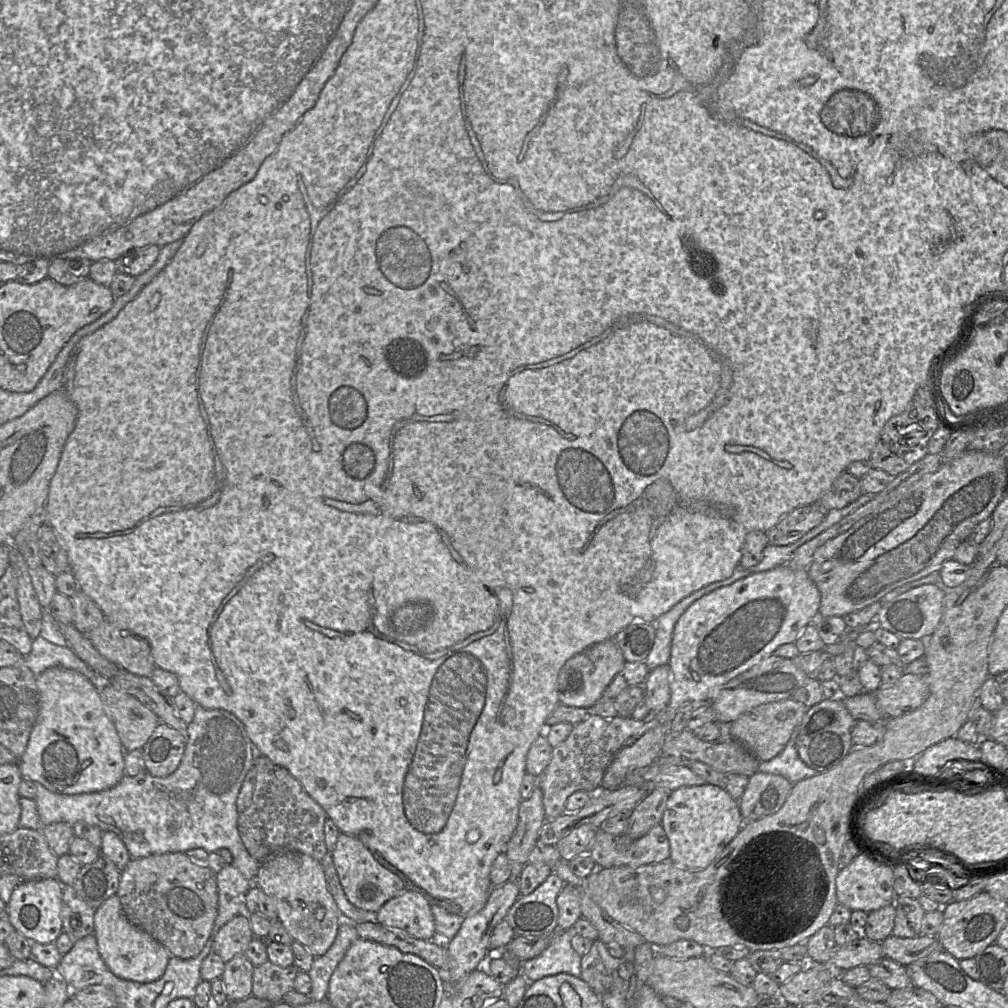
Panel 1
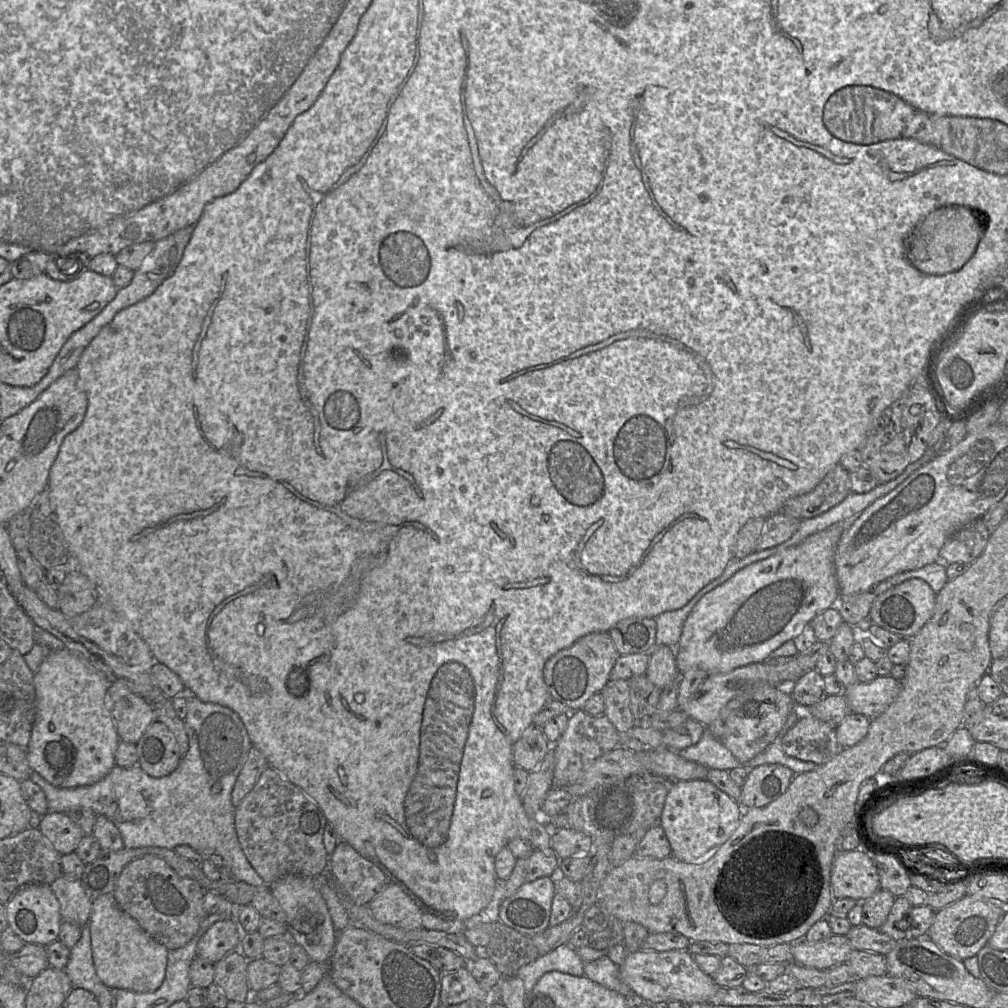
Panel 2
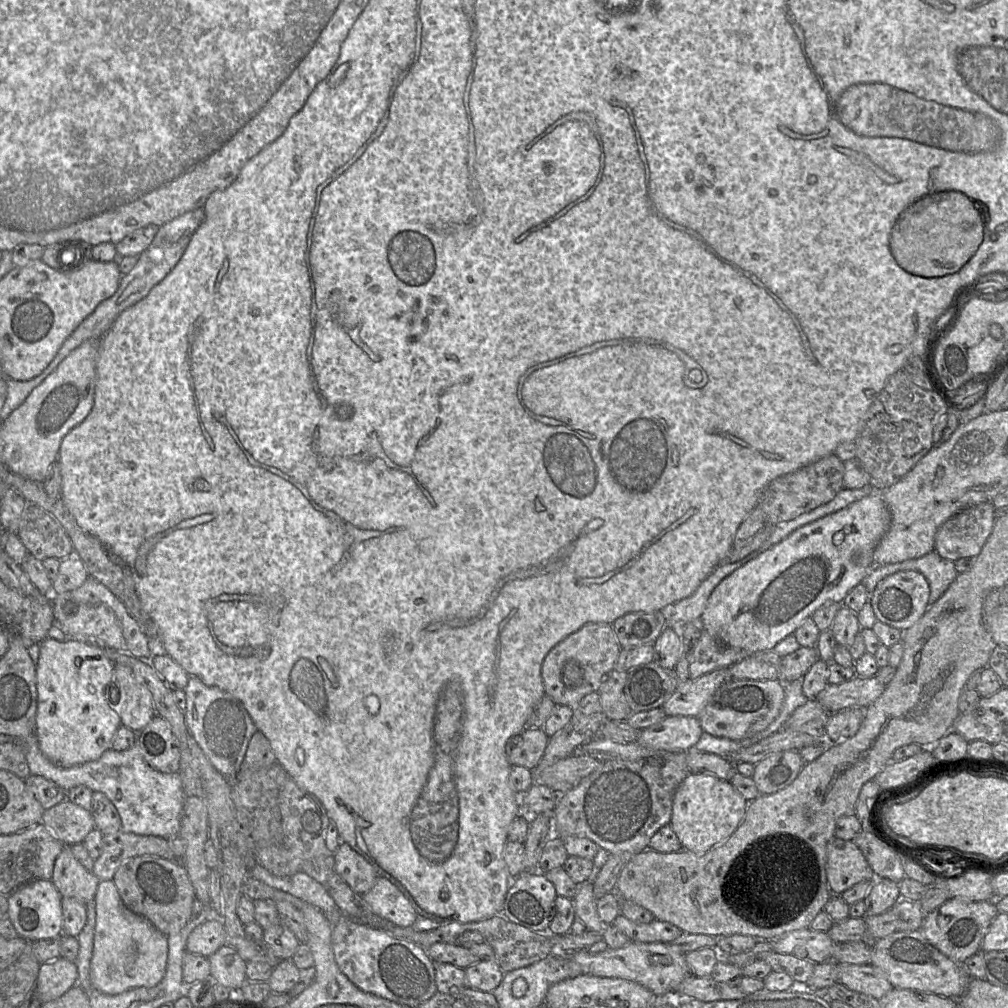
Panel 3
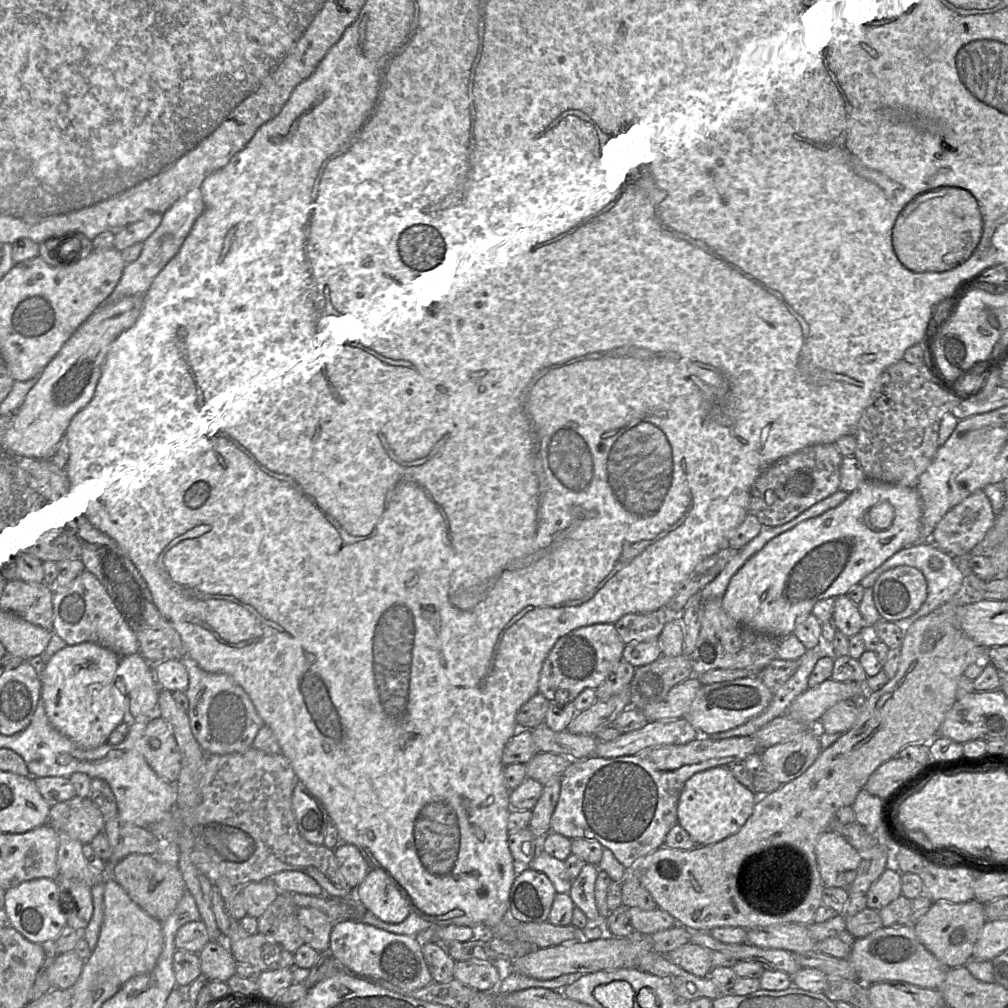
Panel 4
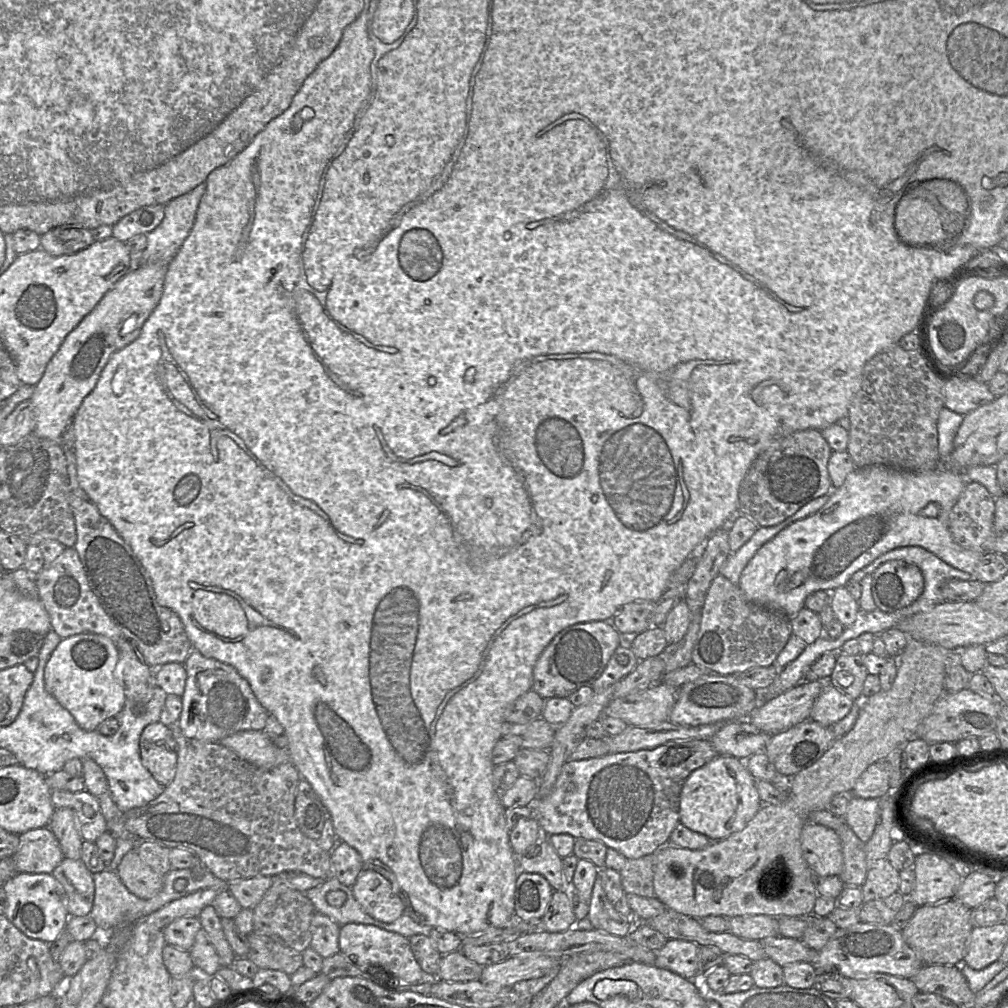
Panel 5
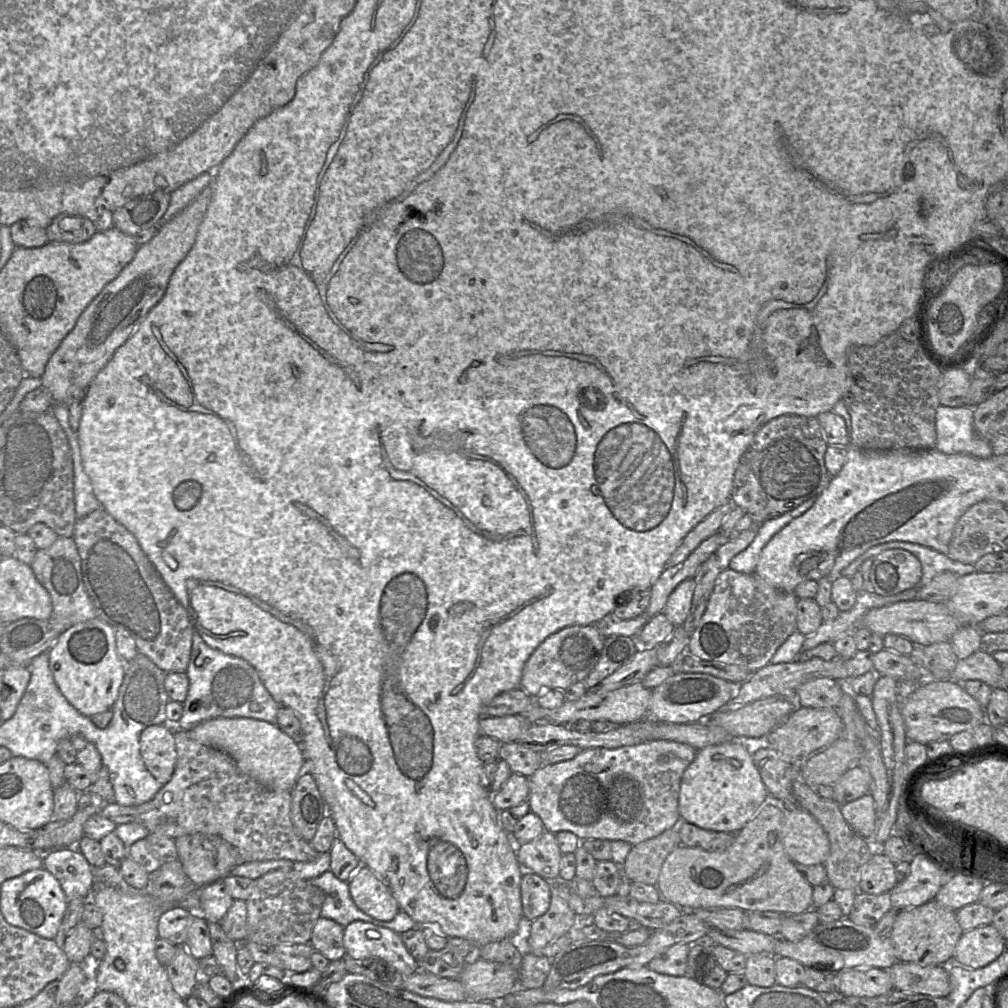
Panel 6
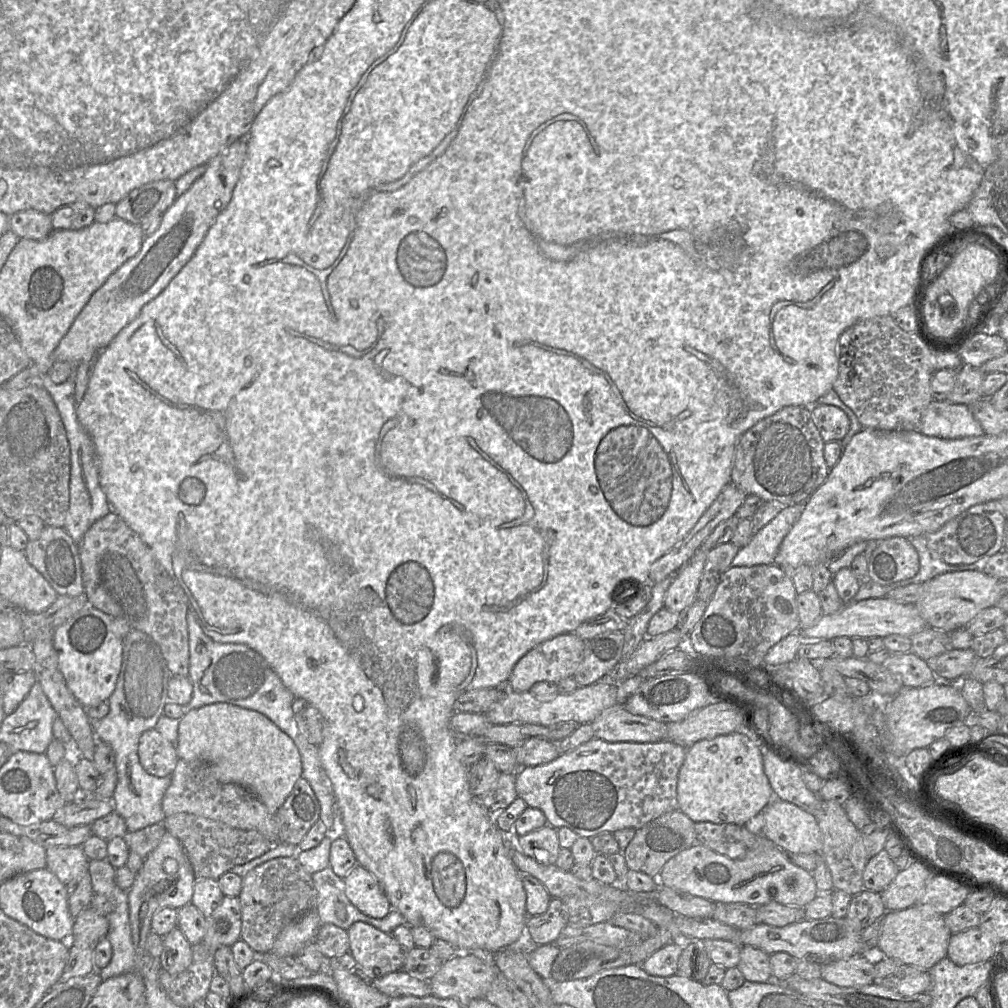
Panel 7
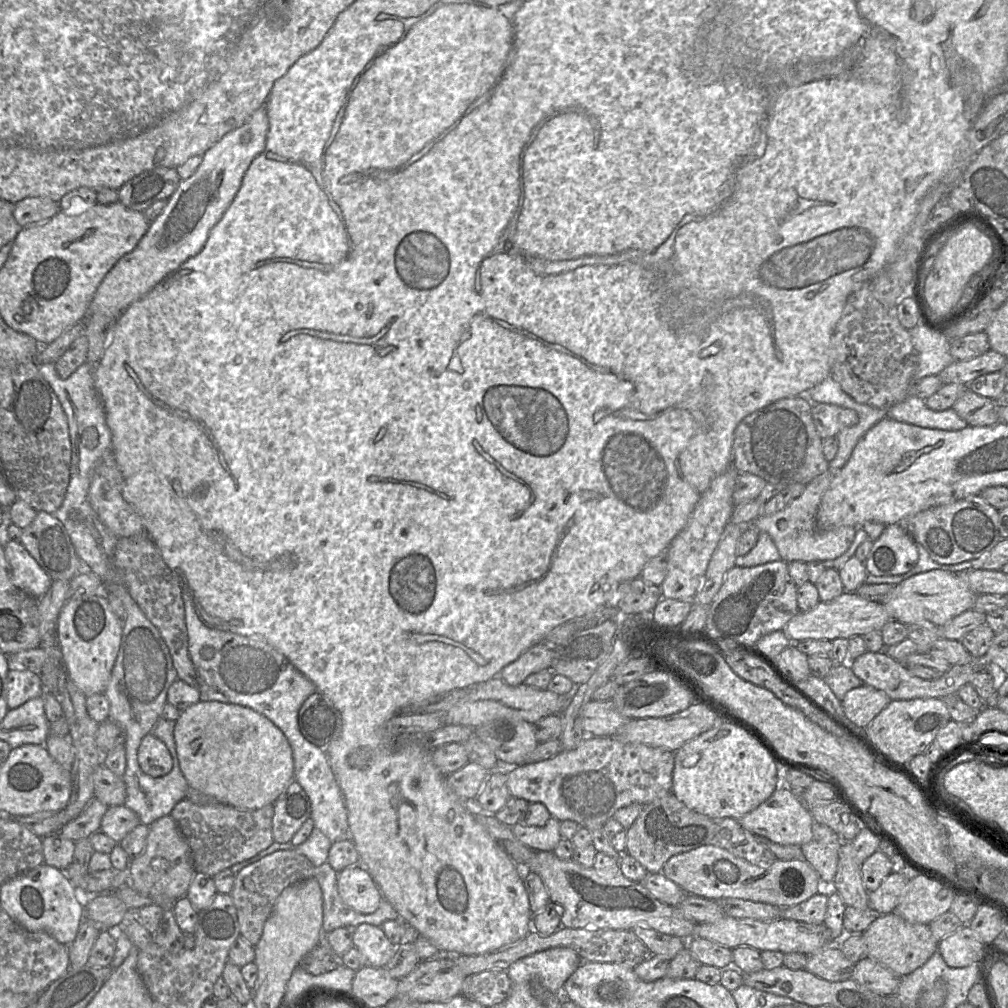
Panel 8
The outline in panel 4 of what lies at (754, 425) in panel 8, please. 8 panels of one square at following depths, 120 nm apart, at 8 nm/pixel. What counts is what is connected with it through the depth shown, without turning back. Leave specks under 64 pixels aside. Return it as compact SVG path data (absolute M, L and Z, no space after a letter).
M814 444L784 457L766 468L750 490L749 513L764 527L775 527L796 518L839 490L842 456L835 444Z

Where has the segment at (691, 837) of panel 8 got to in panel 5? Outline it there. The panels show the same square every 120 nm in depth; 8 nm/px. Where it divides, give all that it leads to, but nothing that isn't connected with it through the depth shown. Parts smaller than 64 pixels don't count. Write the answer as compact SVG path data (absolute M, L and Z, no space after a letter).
M656 852L637 859L627 859L620 871L622 887L626 894L655 897L653 886L655 855Z

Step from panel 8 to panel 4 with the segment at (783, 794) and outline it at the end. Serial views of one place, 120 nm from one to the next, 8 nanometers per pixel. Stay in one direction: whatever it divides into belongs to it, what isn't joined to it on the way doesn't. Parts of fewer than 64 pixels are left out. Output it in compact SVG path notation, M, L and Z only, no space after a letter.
M832 830L823 832L815 853L825 887L848 888L856 879L862 854L841 835Z

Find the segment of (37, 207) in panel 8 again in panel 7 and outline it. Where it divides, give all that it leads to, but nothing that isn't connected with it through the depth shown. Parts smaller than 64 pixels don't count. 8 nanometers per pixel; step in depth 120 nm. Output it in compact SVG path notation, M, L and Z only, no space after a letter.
M33 209L11 215L9 225L18 238L36 241L45 239L53 231L51 216Z

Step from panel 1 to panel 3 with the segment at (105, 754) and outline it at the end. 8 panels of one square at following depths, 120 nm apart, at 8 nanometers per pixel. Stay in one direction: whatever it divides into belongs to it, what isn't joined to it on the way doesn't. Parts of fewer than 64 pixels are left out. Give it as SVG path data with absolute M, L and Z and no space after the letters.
M46 637L40 642L36 666L38 703L35 734L42 753L52 762L72 767L95 761L112 748L121 718L106 701L106 688L115 664L100 647L86 641L59 642Z

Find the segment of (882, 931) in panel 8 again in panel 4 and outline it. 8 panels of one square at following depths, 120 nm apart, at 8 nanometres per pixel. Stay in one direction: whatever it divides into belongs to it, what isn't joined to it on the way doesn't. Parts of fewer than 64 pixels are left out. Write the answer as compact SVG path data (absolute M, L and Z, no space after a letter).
M975 899L963 903L936 901L913 928L918 940L946 968L955 968L965 966L973 958L974 947L986 922L985 904Z

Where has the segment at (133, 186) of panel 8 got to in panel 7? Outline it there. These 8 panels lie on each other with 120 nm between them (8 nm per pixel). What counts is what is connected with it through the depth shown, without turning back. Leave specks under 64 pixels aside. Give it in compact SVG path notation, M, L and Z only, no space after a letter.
M160 180L144 184L115 204L115 217L140 225L148 217L163 215L177 197L174 181Z

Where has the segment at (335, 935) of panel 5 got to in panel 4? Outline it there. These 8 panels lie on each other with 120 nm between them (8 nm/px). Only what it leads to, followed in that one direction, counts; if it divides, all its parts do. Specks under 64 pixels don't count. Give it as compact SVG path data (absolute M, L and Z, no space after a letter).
M299 907L297 911L299 935L304 944L318 953L328 953L333 924L328 917L313 908Z

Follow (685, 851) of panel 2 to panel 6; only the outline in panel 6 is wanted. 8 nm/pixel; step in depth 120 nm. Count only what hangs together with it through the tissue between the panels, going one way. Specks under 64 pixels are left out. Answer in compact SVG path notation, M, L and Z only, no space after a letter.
M734 739L718 745L710 745L697 750L694 760L682 774L680 781L678 812L683 821L702 829L738 833L765 805L768 791L755 767L751 754L743 744Z

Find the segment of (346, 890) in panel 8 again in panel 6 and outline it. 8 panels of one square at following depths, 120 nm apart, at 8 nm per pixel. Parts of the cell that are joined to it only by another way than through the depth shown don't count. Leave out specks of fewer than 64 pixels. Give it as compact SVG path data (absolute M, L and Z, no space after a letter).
M362 865L348 881L350 895L365 914L381 921L391 921L400 907L390 889L366 865Z

